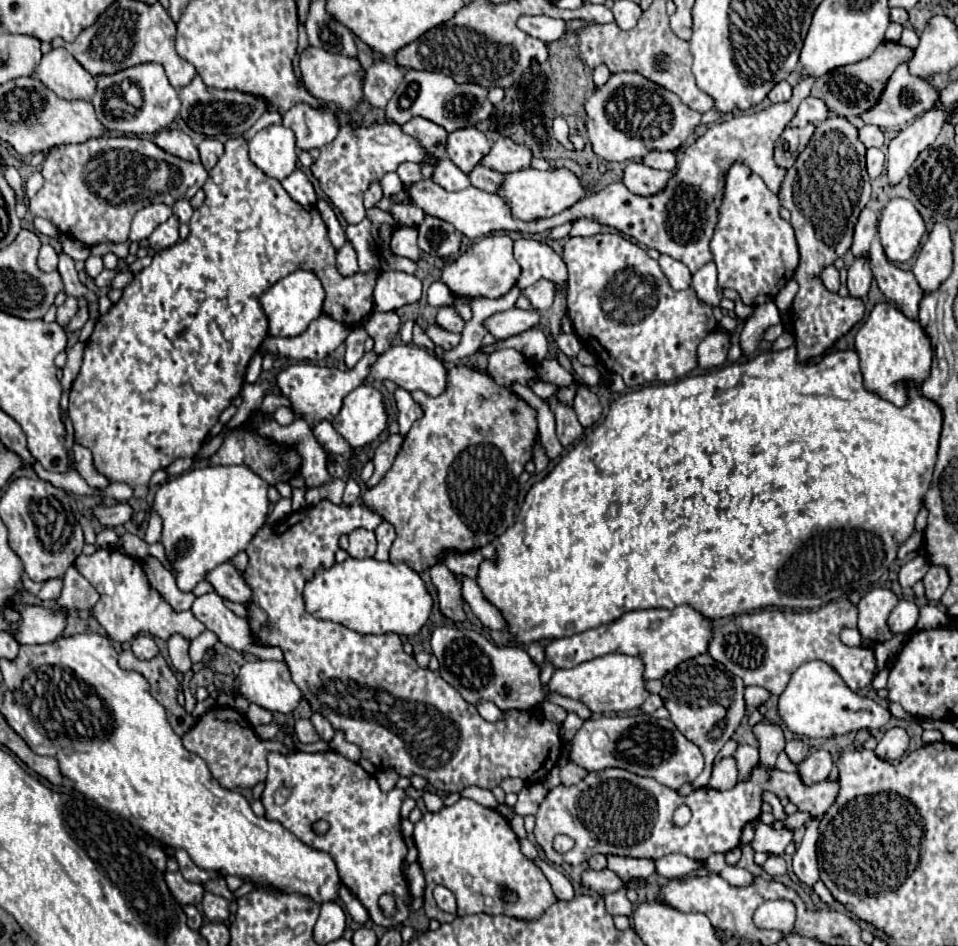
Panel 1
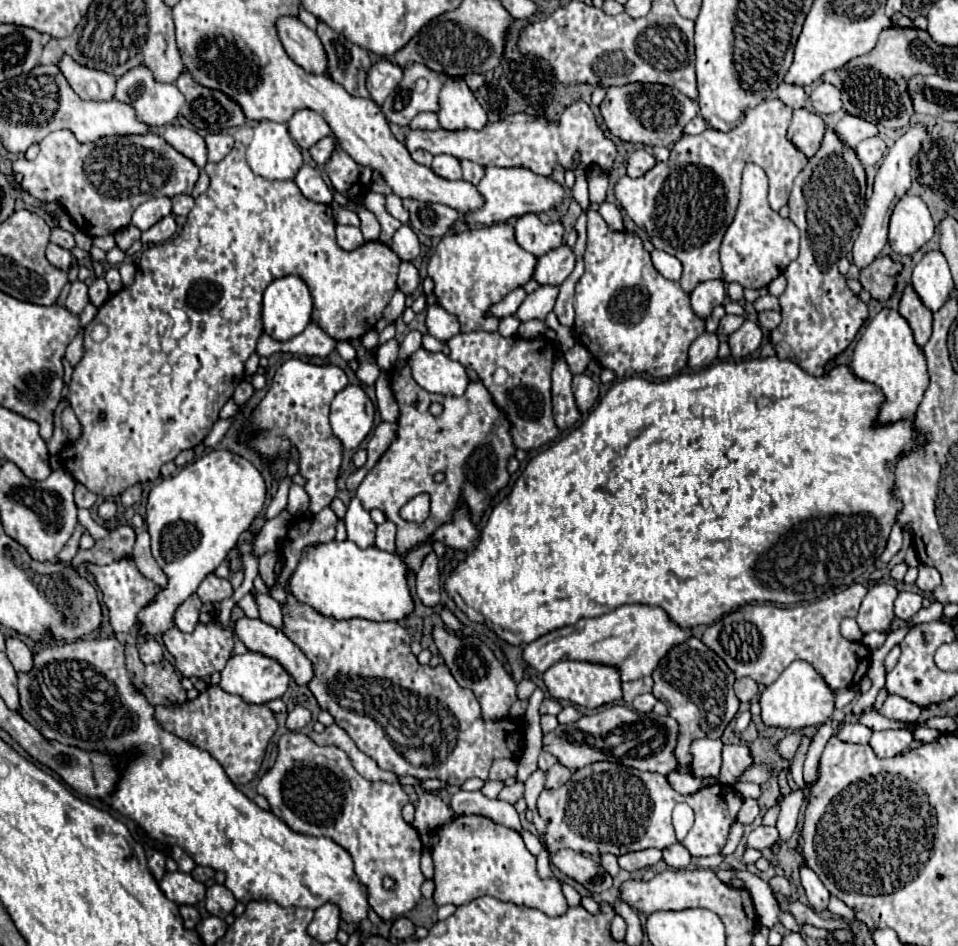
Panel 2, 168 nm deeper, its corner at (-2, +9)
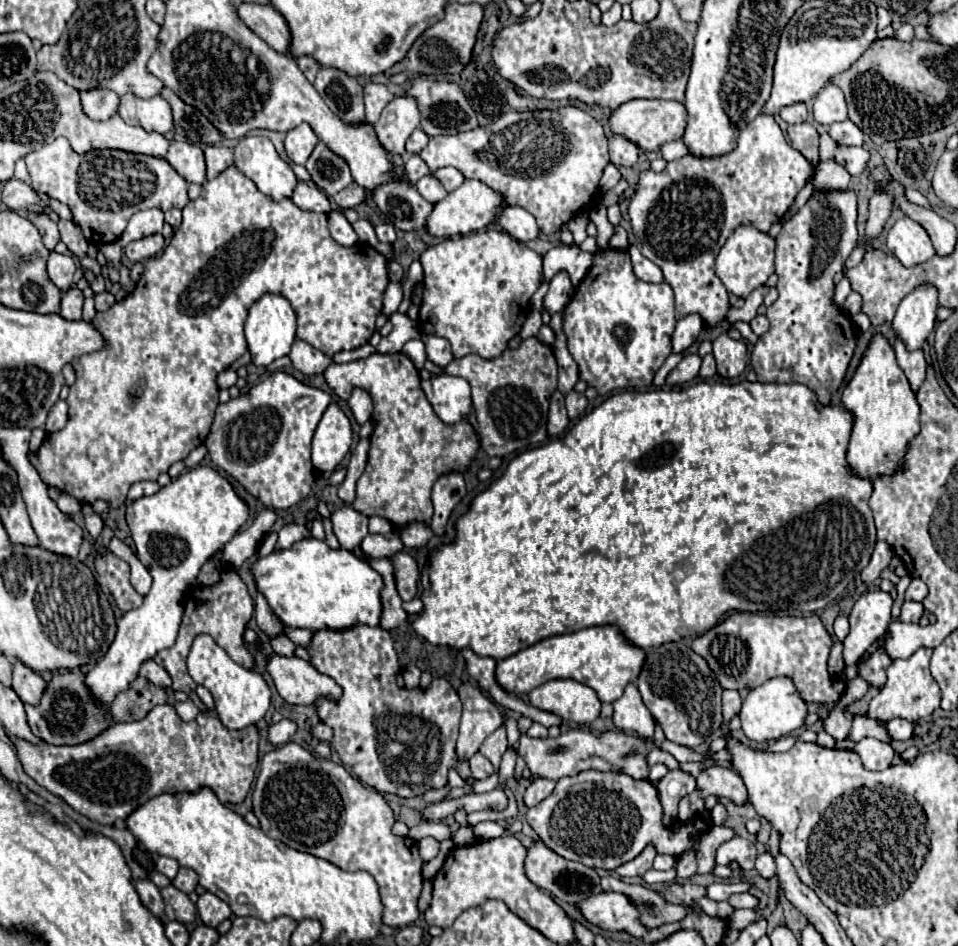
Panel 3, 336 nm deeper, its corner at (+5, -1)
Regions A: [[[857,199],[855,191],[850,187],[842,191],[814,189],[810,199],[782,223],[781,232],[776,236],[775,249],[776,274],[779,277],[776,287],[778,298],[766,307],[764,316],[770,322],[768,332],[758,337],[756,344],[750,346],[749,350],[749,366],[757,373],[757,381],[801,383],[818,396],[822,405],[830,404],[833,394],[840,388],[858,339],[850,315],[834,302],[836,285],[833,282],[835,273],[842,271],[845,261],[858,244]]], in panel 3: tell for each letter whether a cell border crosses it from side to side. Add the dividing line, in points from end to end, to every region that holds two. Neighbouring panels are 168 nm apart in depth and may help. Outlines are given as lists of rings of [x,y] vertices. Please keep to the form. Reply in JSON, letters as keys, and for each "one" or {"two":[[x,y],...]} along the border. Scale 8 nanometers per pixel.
{"A":"one"}

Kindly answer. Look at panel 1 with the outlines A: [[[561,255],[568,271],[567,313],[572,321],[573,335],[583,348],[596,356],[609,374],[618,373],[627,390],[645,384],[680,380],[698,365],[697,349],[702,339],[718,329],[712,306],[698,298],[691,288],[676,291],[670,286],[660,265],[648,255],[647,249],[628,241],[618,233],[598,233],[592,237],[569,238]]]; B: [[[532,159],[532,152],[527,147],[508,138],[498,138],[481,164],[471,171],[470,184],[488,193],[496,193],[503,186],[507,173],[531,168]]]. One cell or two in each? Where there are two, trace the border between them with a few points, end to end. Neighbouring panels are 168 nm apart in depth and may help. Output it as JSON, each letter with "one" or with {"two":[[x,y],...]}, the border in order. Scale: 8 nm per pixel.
{"A":"one","B":{"two":[[480,164],[485,164],[505,174]]}}

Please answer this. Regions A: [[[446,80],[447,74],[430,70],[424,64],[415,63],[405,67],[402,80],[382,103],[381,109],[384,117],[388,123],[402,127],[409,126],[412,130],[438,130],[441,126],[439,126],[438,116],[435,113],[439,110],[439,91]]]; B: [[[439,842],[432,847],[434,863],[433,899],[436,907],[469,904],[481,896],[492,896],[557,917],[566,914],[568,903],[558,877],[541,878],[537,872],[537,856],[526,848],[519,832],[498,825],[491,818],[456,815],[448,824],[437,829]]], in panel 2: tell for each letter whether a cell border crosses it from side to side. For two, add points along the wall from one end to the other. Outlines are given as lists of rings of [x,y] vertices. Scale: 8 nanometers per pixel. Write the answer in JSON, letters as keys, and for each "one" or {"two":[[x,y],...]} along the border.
{"A":{"two":[[434,113],[432,111],[421,112],[409,125]]},"B":"one"}

